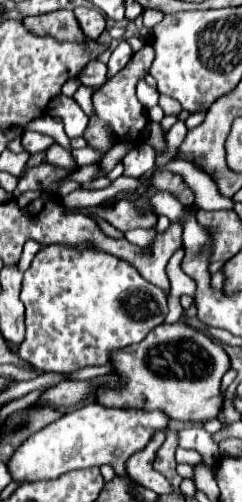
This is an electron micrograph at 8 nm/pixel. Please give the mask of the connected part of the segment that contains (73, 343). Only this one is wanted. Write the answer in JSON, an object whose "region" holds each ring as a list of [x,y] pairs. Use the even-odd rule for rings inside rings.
{"region":[[[60,243],[46,245],[46,247],[42,247],[42,249],[36,253],[36,257],[34,257],[30,269],[24,273],[22,291],[20,291],[20,301],[22,301],[24,307],[26,307],[26,337],[24,337],[24,341],[20,343],[20,347],[18,347],[18,355],[20,355],[24,361],[28,361],[30,365],[34,365],[36,369],[40,369],[40,371],[60,371],[60,373],[62,373],[62,371],[64,371],[64,373],[68,373],[68,371],[78,371],[78,369],[88,367],[88,365],[106,365],[106,363],[110,361],[110,357],[112,357],[114,351],[124,349],[124,347],[134,345],[134,343],[140,343],[154,327],[158,327],[158,325],[164,321],[164,317],[166,317],[166,313],[168,313],[166,293],[164,293],[160,287],[154,287],[154,285],[150,285],[146,279],[142,279],[142,275],[138,275],[138,271],[136,271],[134,267],[130,267],[130,263],[126,263],[124,259],[118,259],[118,257],[114,257],[114,255],[110,255],[110,253],[102,253],[102,251],[98,251],[98,249],[84,249],[84,251],[78,251],[78,249],[72,247],[72,245],[60,245]]]}

